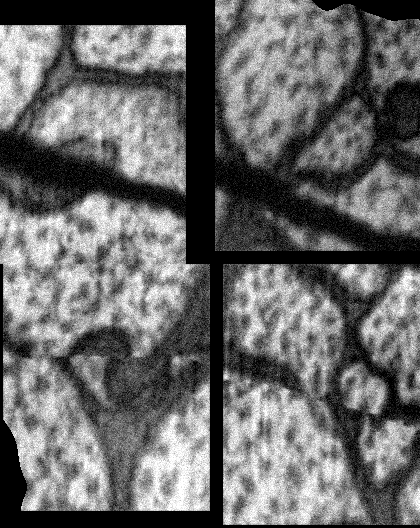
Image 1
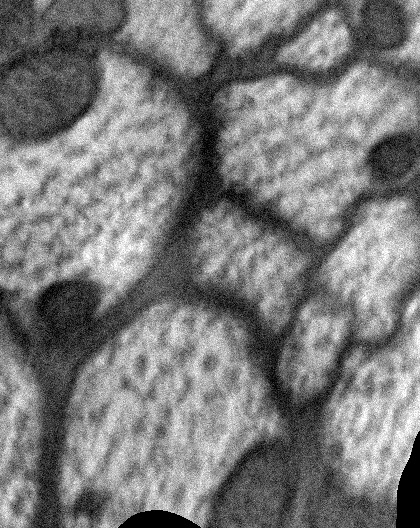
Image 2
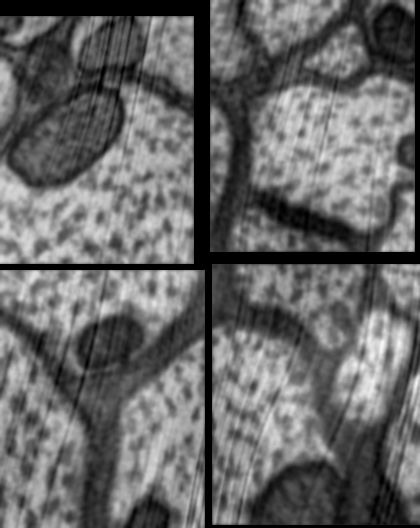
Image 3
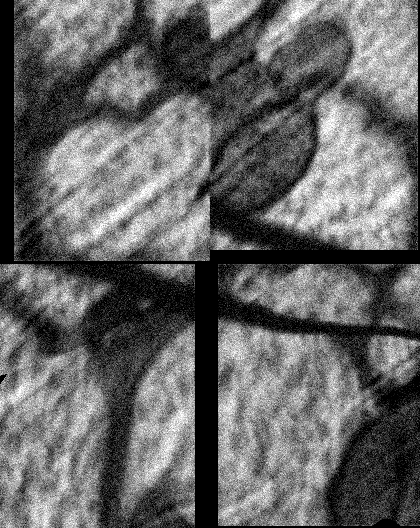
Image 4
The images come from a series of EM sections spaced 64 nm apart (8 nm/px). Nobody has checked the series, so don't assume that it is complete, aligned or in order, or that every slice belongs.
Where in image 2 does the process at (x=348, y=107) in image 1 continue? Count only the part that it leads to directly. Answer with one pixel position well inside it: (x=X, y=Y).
(x=321, y=47)

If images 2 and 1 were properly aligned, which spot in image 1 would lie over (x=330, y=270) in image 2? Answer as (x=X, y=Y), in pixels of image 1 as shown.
(x=378, y=321)

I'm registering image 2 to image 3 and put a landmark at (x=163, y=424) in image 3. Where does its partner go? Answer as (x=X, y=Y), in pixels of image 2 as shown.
(x=115, y=398)

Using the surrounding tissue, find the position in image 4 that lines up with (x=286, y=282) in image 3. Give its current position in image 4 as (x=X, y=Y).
(x=300, y=307)

